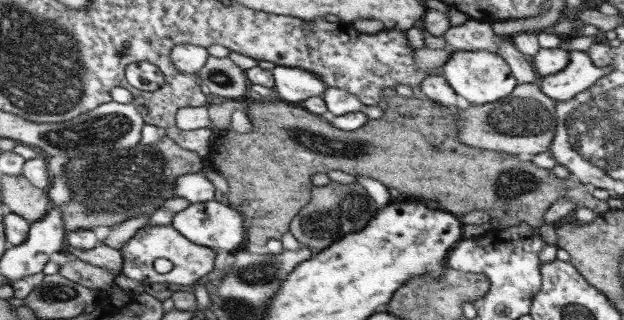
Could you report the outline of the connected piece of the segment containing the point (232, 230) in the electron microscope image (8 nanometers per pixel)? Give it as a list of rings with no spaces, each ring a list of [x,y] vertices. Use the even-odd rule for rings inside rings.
[[[215,199],[206,202],[189,204],[183,211],[174,213],[171,217],[171,225],[180,235],[194,244],[208,248],[218,248],[233,253],[243,246],[245,229],[242,224],[242,215],[237,209],[230,208],[224,201]]]

